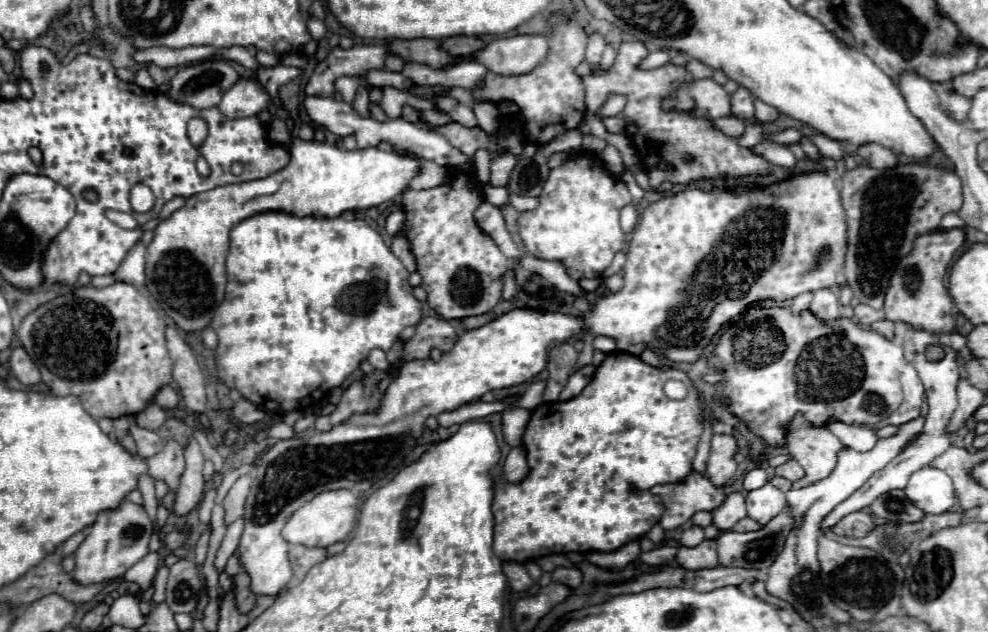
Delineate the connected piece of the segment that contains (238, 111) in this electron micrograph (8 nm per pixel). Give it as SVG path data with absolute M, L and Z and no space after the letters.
M241 78L221 100L221 112L229 118L255 116L269 106L271 96L257 86L255 80Z

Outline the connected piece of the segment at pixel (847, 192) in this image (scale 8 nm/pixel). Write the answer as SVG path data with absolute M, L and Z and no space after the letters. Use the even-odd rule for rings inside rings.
M899 164L893 170L877 172L869 166L845 170L841 200L847 214L847 254L845 254L845 278L853 288L855 298L873 308L883 308L885 292L893 268L905 252L913 246L913 236L921 232L939 230L941 218L949 212L959 212L963 204L961 180L943 168L925 168L923 164ZM927 182L927 188L925 188ZM903 246L903 254L901 254Z

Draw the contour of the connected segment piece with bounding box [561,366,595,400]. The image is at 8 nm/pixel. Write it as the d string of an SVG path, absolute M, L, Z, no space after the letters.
M583 366L575 374L571 374L565 390L561 392L561 400L571 400L571 398L579 396L583 392L583 388L593 380L593 374L595 374L595 366Z

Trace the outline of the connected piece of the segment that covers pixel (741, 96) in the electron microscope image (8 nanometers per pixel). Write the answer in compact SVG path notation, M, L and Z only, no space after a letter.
M739 88L735 94L731 94L731 108L733 108L733 116L741 118L741 120L753 120L755 114L755 106L753 106L753 94L747 88Z

